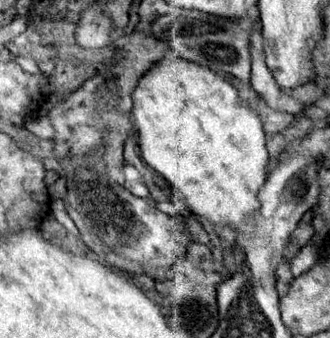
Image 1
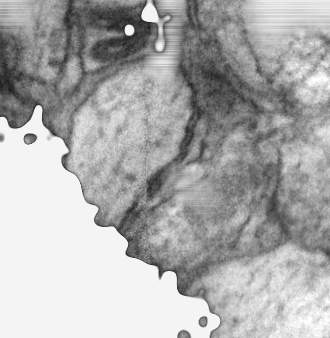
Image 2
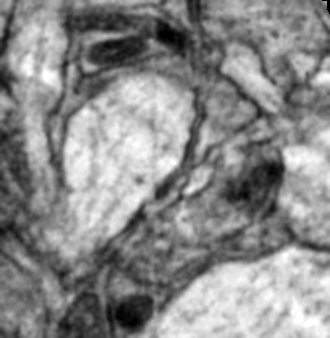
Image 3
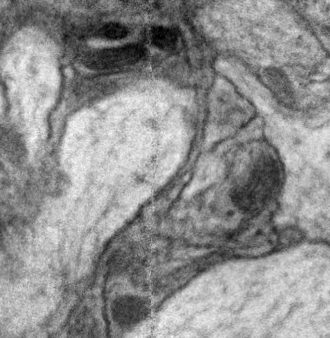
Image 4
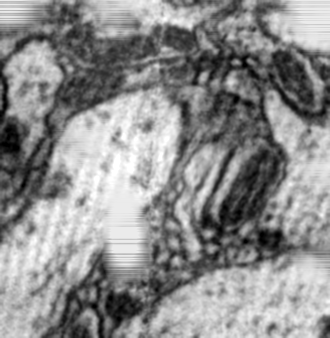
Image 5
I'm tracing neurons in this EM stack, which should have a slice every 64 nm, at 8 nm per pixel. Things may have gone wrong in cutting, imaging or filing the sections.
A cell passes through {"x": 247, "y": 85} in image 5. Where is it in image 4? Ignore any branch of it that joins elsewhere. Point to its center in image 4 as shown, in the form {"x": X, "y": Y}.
{"x": 229, "y": 110}

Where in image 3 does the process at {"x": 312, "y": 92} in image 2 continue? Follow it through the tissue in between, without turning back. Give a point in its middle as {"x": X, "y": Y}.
{"x": 324, "y": 81}

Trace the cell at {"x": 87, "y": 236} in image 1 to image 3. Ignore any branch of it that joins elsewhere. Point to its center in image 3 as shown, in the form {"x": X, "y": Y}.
{"x": 220, "y": 212}

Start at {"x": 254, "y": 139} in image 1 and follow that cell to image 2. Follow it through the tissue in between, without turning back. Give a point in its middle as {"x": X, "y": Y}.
{"x": 131, "y": 124}

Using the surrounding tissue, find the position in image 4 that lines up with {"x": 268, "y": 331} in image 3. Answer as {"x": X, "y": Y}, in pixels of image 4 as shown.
{"x": 280, "y": 322}

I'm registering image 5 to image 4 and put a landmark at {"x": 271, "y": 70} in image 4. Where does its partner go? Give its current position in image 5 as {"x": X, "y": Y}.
{"x": 279, "y": 56}

